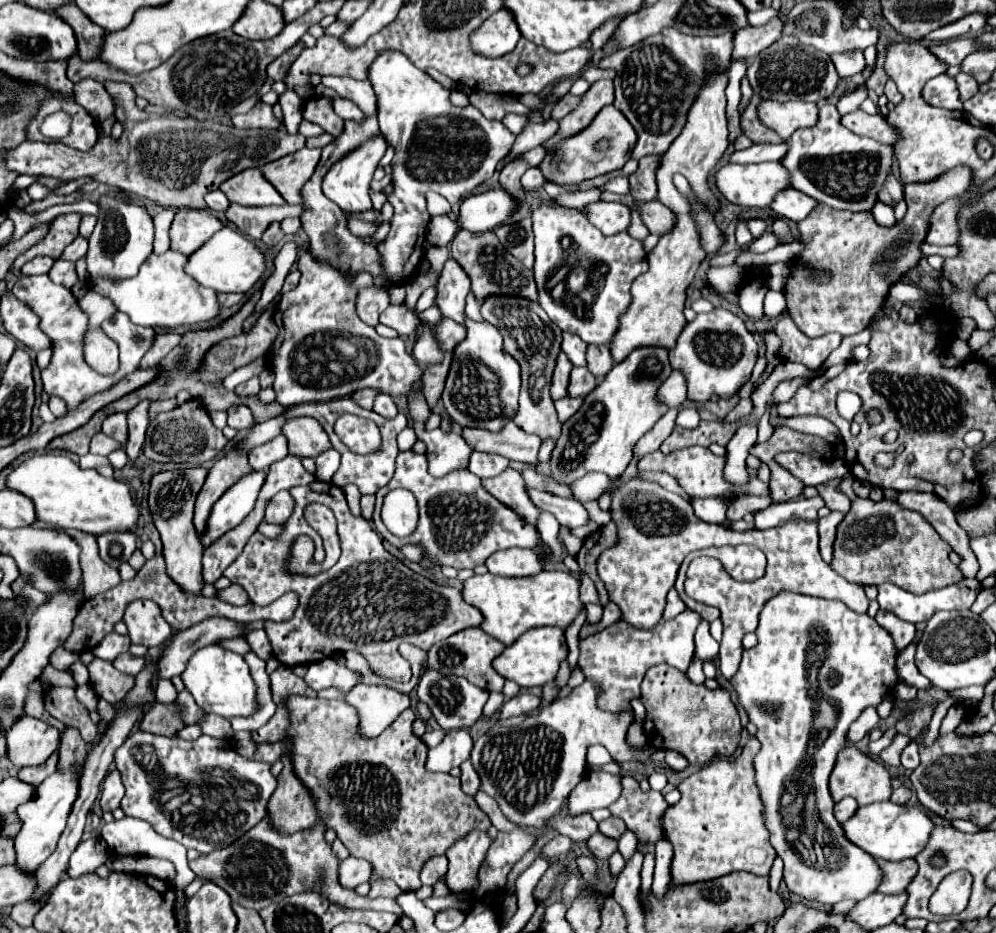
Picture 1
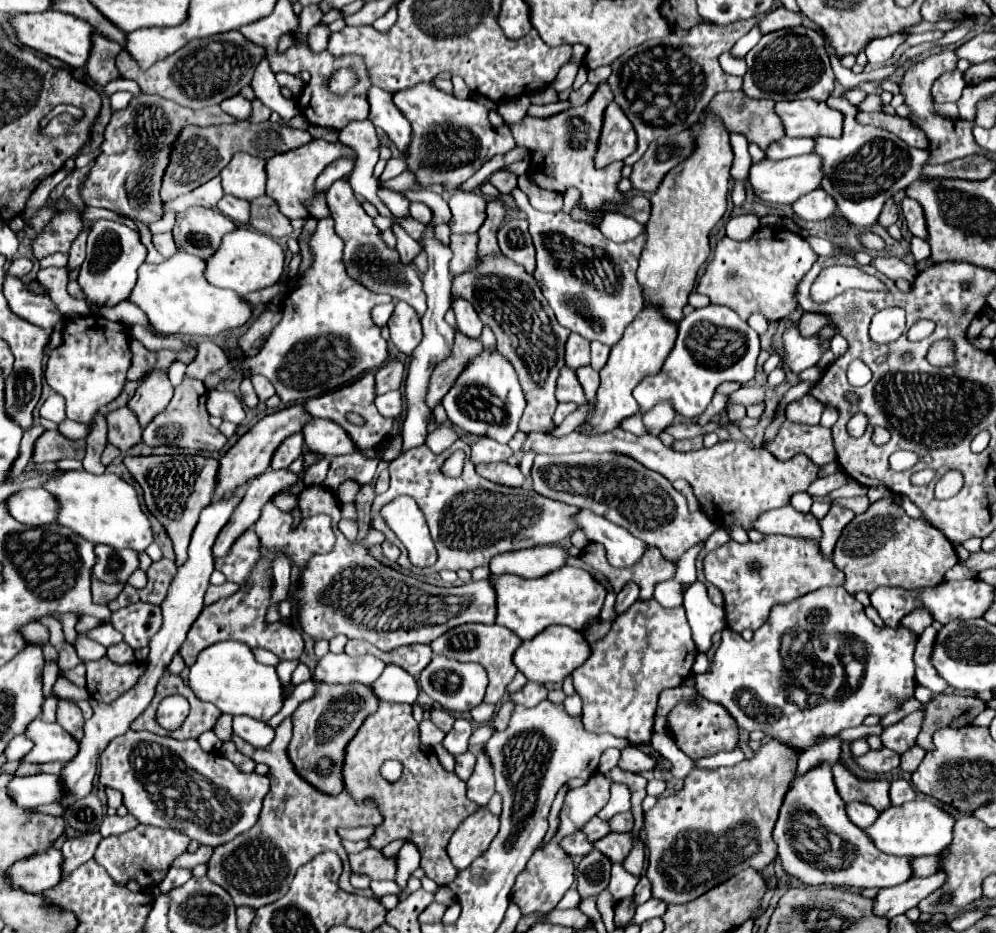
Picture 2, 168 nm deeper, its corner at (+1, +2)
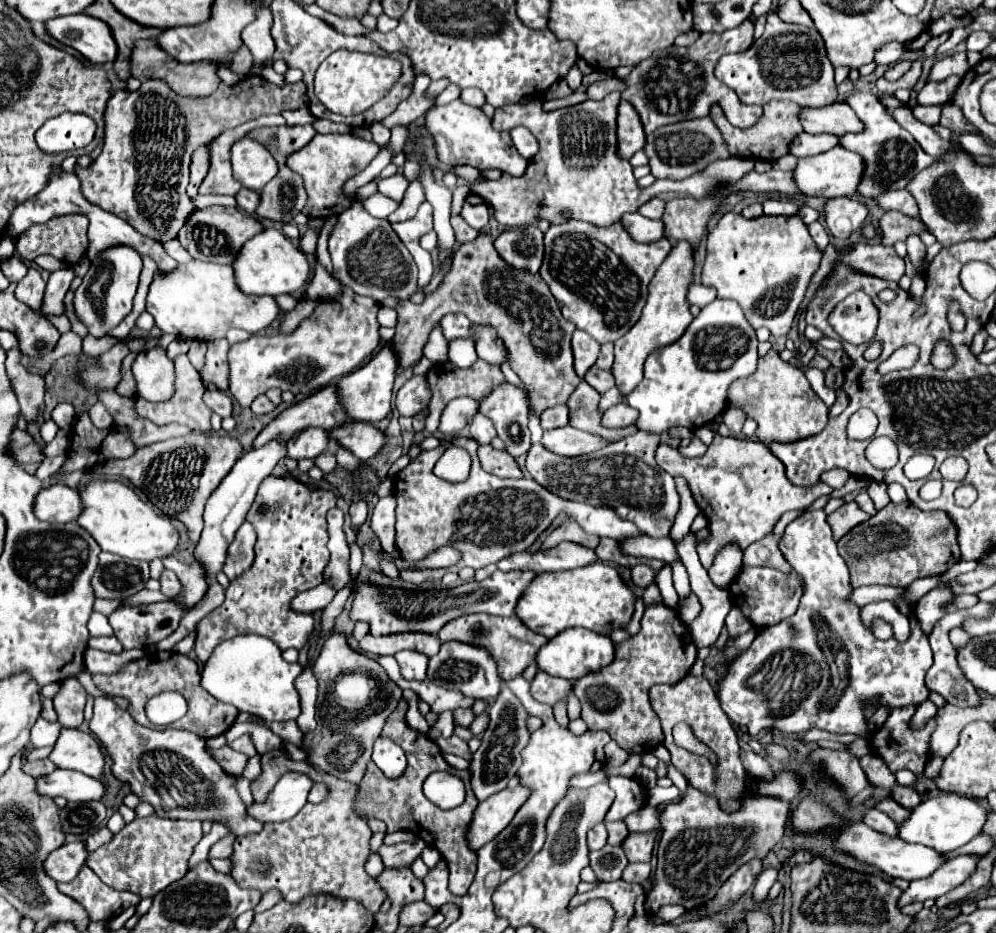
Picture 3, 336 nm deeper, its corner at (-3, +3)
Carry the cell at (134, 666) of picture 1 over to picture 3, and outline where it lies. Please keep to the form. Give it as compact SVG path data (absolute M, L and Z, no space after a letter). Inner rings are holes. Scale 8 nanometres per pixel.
M92 637L88 641L88 647L108 651L108 653L122 653L124 651L124 647L120 645L120 641L116 637Z

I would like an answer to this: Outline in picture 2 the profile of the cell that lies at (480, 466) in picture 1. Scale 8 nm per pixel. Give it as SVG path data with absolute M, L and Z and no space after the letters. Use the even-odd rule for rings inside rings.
M480 436L478 442L472 444L472 462L480 464L480 462L500 462L506 460L512 454L512 450L506 444L500 444L496 440L492 440L490 436Z

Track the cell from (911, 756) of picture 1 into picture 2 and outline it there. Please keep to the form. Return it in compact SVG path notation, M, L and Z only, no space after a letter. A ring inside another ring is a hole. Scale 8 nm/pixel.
M920 710L904 716L900 722L888 726L882 732L882 744L898 754L910 750L916 744L916 736L922 728L922 722L924 722L924 714Z

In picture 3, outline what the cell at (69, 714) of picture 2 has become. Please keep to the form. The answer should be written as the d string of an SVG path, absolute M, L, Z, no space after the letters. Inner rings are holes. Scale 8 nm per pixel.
M68 679L60 683L60 691L54 697L54 709L58 713L58 721L62 727L80 727L84 721L84 705L86 691L76 679Z

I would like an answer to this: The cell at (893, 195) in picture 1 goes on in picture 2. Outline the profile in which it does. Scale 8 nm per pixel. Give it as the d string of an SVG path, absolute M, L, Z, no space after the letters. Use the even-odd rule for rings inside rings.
M888 200L886 206L884 206L884 210L882 210L882 214L880 214L880 218L878 218L878 222L880 222L884 228L888 228L888 226L896 224L898 218L900 218L898 206L894 204L894 200Z

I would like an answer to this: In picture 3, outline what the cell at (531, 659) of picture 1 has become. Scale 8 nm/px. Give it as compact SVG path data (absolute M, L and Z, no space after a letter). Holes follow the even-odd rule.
M572 627L558 633L556 637L548 641L548 645L544 645L544 649L540 649L540 653L536 653L536 665L540 671L550 673L552 677L568 679L568 681L580 679L592 671L600 671L612 659L614 659L614 645L610 637L586 631L582 627Z

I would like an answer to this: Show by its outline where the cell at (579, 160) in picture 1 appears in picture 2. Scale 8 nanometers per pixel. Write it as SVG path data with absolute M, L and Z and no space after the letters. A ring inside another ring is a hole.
M612 102L604 114L604 130L596 152L596 166L604 168L616 160L624 160L636 150L636 132L626 114Z

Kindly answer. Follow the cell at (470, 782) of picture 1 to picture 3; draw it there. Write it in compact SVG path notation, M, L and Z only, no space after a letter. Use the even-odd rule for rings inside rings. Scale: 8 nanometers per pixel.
M452 735L450 739L440 737L440 739L436 739L436 743L438 743L438 747L442 749L442 753L458 755L458 757L466 759L468 763L472 761L472 753L470 753L470 749L468 749L468 743L466 741L458 739L458 737L454 737L454 735Z

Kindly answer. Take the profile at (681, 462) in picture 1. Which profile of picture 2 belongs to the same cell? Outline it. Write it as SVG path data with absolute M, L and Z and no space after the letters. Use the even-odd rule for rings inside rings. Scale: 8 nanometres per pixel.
M620 428L610 430L606 434L578 434L570 432L562 438L548 436L544 432L530 432L528 440L524 442L522 450L536 450L538 454L570 454L570 452L618 452L628 454L630 458L636 458L646 468L660 472L670 482L682 478L686 480L694 496L700 502L700 510L720 528L734 528L742 526L746 532L752 530L752 524L756 518L772 508L782 508L790 504L792 494L806 492L808 486L818 478L818 466L804 454L796 454L794 458L780 462L772 458L772 454L766 448L752 448L744 442L724 440L714 444L712 448L700 448L696 452L676 452L668 446L664 446L658 438L652 438L648 434L636 436L630 432L624 432Z

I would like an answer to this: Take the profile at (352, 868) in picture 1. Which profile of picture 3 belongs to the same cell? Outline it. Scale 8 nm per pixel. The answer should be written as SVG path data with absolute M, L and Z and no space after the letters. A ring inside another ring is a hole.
M422 839L414 843L396 843L396 845L382 845L376 853L382 857L384 867L388 869L402 869L402 867L412 867L420 851L426 847Z

